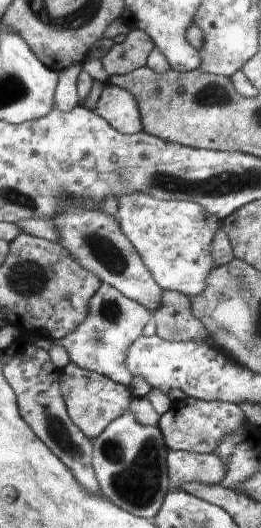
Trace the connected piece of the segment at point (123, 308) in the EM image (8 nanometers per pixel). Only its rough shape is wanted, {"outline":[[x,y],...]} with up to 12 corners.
{"outline":[[104,284],[63,346],[80,368],[129,386],[126,357],[149,311]]}

